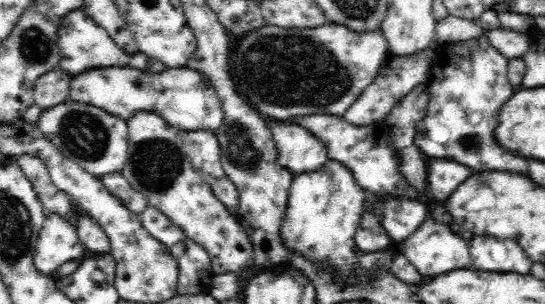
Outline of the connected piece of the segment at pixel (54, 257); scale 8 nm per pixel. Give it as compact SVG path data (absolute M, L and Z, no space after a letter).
M48 212L34 250L34 264L44 275L52 275L64 263L81 262L88 256L73 220Z

